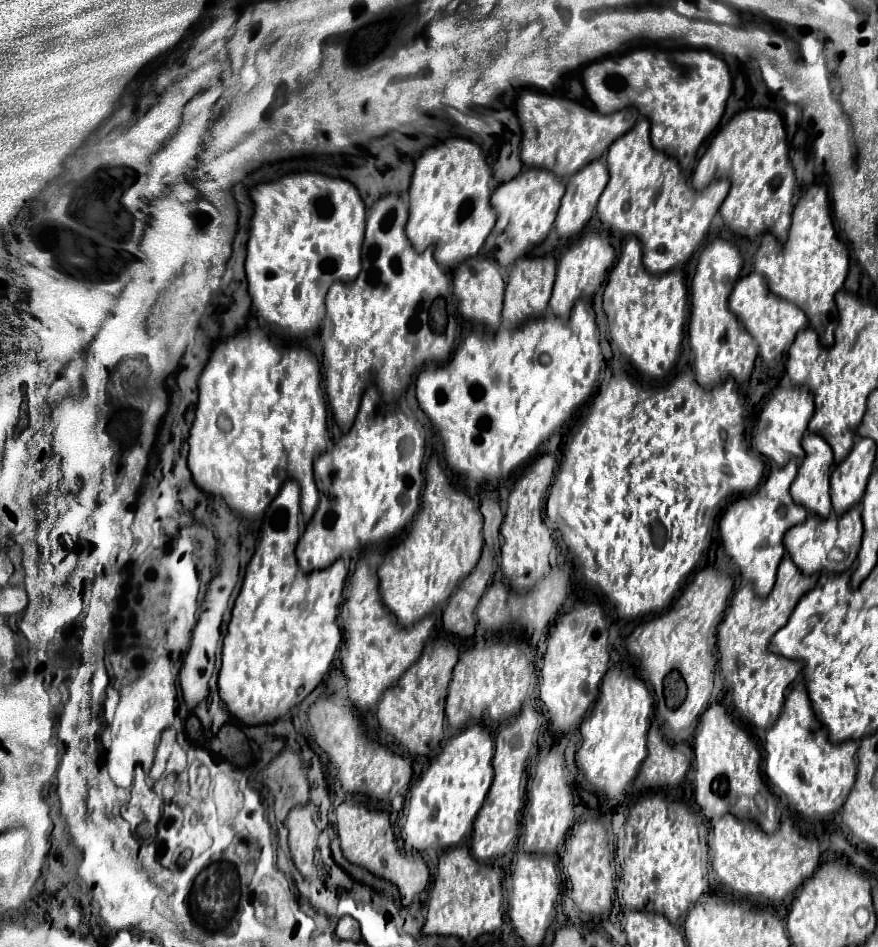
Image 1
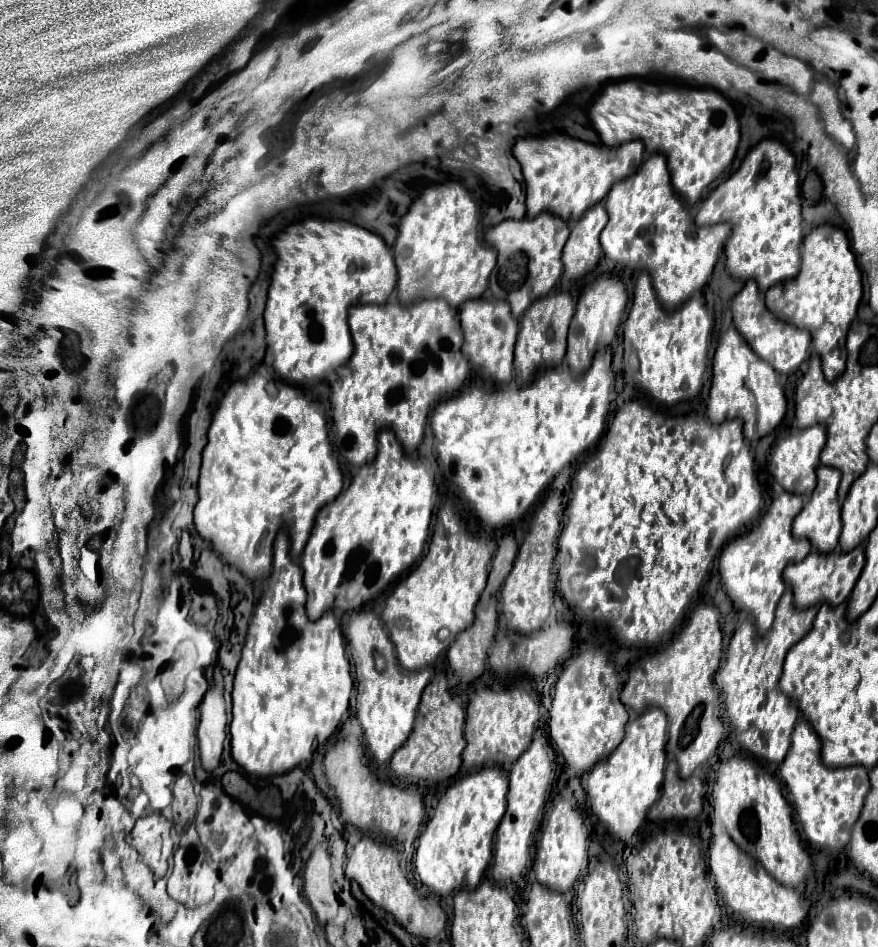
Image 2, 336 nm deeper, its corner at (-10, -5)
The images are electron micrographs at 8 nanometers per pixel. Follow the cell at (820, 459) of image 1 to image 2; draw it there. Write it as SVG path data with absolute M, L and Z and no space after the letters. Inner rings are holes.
M819 465L817 467L817 487L809 499L809 503L801 509L801 513L793 521L795 537L805 537L815 545L815 549L823 549L823 553L831 553L837 547L841 535L841 507L837 501L837 487L839 487L841 473L835 467Z

